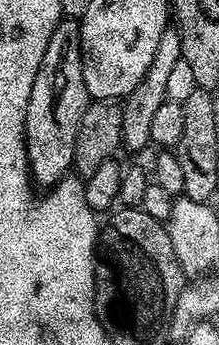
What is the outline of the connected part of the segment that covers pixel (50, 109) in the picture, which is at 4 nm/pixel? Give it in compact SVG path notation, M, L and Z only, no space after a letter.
M63 19L51 31L47 51L43 51L43 63L39 63L39 75L31 87L31 99L27 103L25 116L25 150L29 156L29 171L38 186L52 187L70 172L75 151L75 135L83 119L83 111L91 103L87 87L83 83L83 63L81 62L81 23L77 19Z

